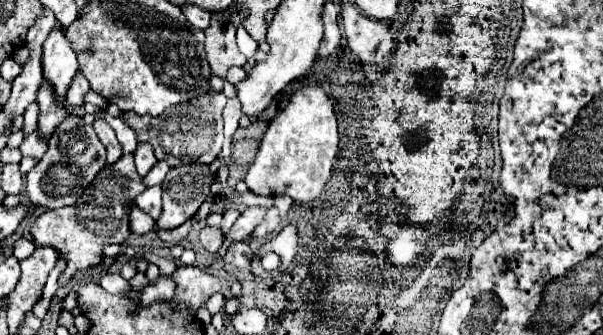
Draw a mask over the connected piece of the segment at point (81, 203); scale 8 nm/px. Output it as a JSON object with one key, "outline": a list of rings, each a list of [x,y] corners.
{"outline":[[[123,155],[119,161],[107,165],[105,169],[101,169],[101,173],[97,173],[93,183],[85,189],[85,193],[73,207],[45,211],[35,219],[31,227],[35,245],[53,245],[67,259],[67,269],[61,275],[59,285],[65,285],[75,275],[75,271],[101,263],[103,247],[107,243],[127,241],[127,237],[131,235],[129,209],[133,207],[135,197],[145,191],[145,187],[147,185],[143,183],[141,175],[135,171],[133,155]]]}

